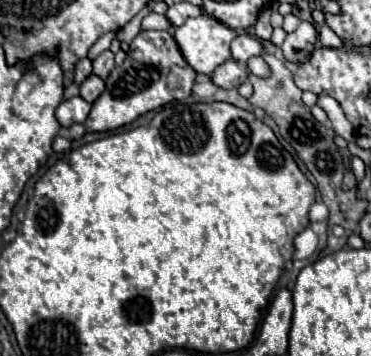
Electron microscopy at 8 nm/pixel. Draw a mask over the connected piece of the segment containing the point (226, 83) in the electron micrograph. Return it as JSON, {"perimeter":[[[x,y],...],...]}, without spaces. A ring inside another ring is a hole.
{"perimeter":[[[225,60],[219,68],[215,68],[215,72],[211,74],[213,84],[217,84],[219,88],[237,88],[239,84],[243,84],[247,80],[247,68],[241,66],[235,60]]]}

